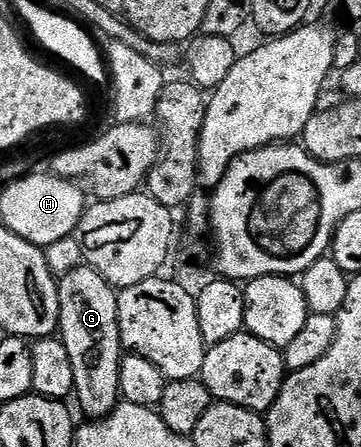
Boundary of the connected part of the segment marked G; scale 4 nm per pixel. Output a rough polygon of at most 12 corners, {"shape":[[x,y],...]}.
{"shape":[[93,266],[59,275],[60,329],[85,419],[120,396],[118,294]]}

